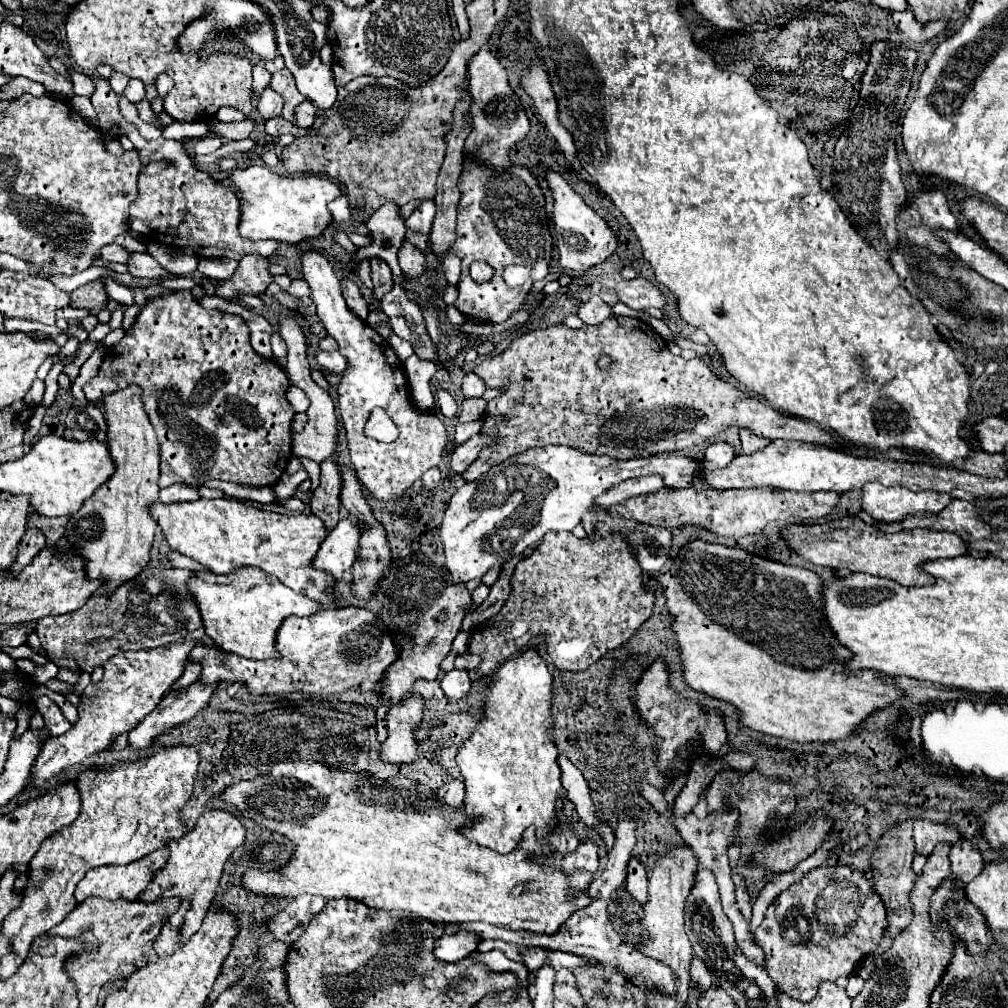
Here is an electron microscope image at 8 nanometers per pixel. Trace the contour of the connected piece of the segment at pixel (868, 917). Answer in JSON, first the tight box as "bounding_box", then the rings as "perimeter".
{"bounding_box":[754,867,886,1001],"perimeter":[[[816,867],[810,869],[798,883],[782,891],[762,925],[754,931],[756,941],[764,949],[764,967],[774,981],[776,989],[796,1001],[812,1001],[822,981],[836,981],[838,977],[850,977],[856,971],[856,963],[870,955],[882,941],[886,929],[886,909],[880,895],[872,889],[872,883],[854,867]]]}

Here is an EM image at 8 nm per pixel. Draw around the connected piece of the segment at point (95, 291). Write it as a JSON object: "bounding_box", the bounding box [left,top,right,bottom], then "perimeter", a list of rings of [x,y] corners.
{"bounding_box":[72,281,124,309],"perimeter":[[[94,281],[94,283],[88,283],[84,287],[80,287],[78,291],[74,291],[72,295],[72,305],[74,307],[86,307],[86,309],[100,309],[100,307],[108,307],[108,309],[116,309],[124,303],[116,303],[116,301],[108,301],[106,303],[106,293],[102,289],[102,283]]]}

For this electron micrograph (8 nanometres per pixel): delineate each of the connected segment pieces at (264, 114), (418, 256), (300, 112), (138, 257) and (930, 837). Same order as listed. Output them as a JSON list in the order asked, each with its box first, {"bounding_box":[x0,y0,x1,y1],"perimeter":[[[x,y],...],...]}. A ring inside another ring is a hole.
[{"bounding_box":[256,87,284,123],"perimeter":[[[266,87],[258,99],[258,111],[256,111],[258,119],[266,123],[268,119],[282,115],[282,105],[284,105],[284,99],[274,89]]]},{"bounding_box":[398,239,424,277],"perimeter":[[[406,239],[402,241],[402,247],[398,251],[398,263],[402,267],[402,273],[406,273],[408,277],[420,277],[424,273],[424,253]]]},{"bounding_box":[296,101,318,127],"perimeter":[[[304,101],[302,105],[298,105],[298,109],[296,109],[298,127],[312,127],[316,113],[318,113],[318,109],[316,109],[316,105],[312,105],[312,101]]]},{"bounding_box":[128,253,170,279],"perimeter":[[[132,253],[128,267],[130,267],[130,275],[134,275],[134,277],[146,277],[146,279],[170,277],[170,273],[148,253],[146,255],[144,253]]]},{"bounding_box":[914,819,958,855],"perimeter":[[[916,819],[914,821],[914,841],[916,841],[916,853],[920,855],[930,855],[932,849],[936,847],[936,843],[944,841],[950,843],[958,841],[958,833],[956,833],[956,825],[950,823],[932,823],[928,819]]]}]

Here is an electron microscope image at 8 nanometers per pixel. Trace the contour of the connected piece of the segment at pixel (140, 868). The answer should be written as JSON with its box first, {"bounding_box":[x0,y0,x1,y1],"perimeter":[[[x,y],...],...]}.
{"bounding_box":[76,845,168,901],"perimeter":[[[166,845],[162,849],[156,849],[152,853],[148,853],[146,857],[138,859],[138,861],[132,861],[128,865],[104,865],[104,867],[96,867],[96,869],[90,869],[84,879],[78,883],[76,887],[76,901],[84,901],[86,897],[92,897],[92,895],[98,895],[102,899],[108,899],[108,901],[116,901],[116,899],[126,899],[126,901],[134,901],[138,899],[138,895],[148,887],[148,883],[152,881],[154,873],[166,865],[166,857],[168,857],[168,849]]]}

